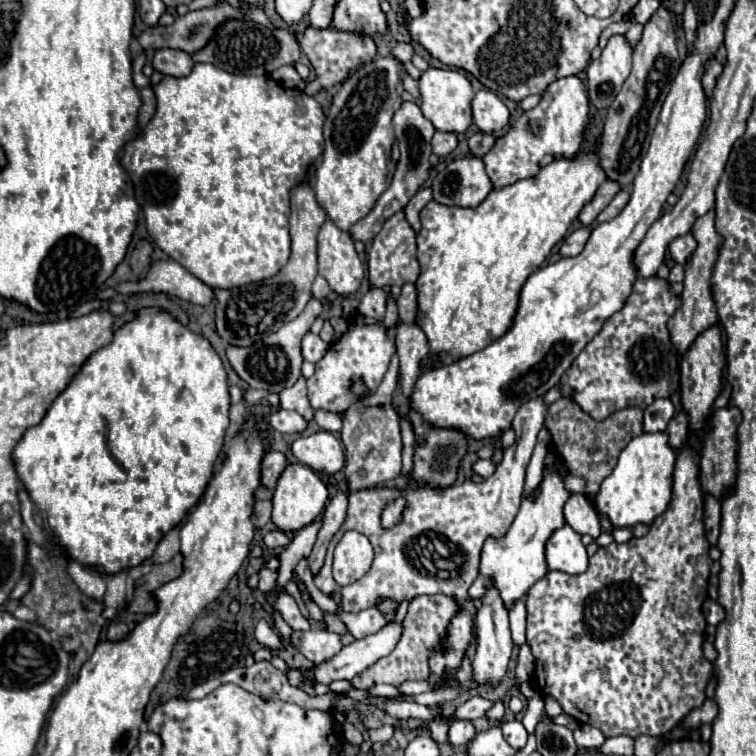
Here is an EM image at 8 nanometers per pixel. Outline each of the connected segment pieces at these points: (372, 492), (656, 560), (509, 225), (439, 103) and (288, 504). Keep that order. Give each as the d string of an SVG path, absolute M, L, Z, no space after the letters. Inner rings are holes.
M544 397L530 399L518 409L512 421L512 427L516 431L514 445L504 451L504 459L496 467L494 475L480 483L466 481L462 485L452 485L446 489L378 487L350 493L346 519L328 545L322 569L316 575L312 575L314 585L328 597L338 595L342 599L342 609L352 613L376 607L378 599L394 599L396 603L402 603L412 601L418 595L434 593L466 601L470 597L468 587L478 577L480 551L484 541L488 537L500 539L510 529L510 523L514 521L520 509L526 465L532 457L536 435L544 425L544 413ZM398 497L406 499L402 523L384 529L380 523L382 507L386 507L386 503L392 503ZM348 529L356 529L368 537L368 541L374 547L374 563L362 579L342 587L332 577L332 551Z
M692 433L688 445L676 459L676 493L672 493L668 509L654 519L648 535L640 539L632 537L622 545L612 543L600 547L590 557L584 573L568 575L550 571L526 595L526 641L536 659L534 675L540 675L540 691L552 695L566 715L600 729L604 737L630 735L636 739L638 735L664 735L706 699L712 665L702 655L706 627L702 603L708 595L706 587L712 559L702 523L704 493L698 481L698 451L700 443Z
M596 147L592 151L578 151L574 159L554 159L554 163L542 167L532 179L520 179L514 185L492 189L478 207L446 207L430 201L420 211L422 229L418 233L418 261L422 271L416 281L416 323L426 333L432 353L436 353L442 363L472 355L510 329L522 283L526 283L536 267L542 267L552 247L566 235L582 207L594 197L604 181L606 173L600 167L600 151Z
M428 67L420 75L420 93L422 93L422 113L426 119L432 121L432 125L438 131L450 131L450 133L464 133L472 123L472 111L470 101L474 97L472 85L468 77L456 69L436 69Z
M288 463L274 489L272 521L282 531L300 531L324 511L326 501L328 501L328 491L326 485L320 481L320 477L302 463Z

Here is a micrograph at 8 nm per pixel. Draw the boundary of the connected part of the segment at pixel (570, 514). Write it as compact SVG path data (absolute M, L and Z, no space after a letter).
M582 493L570 495L570 499L568 499L566 507L564 507L564 519L580 535L588 533L588 535L592 535L596 539L602 533L596 511L594 511L592 503Z

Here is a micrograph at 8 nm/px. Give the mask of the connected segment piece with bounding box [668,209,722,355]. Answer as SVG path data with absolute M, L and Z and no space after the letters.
M710 209L706 215L696 219L696 223L692 225L692 235L698 241L698 247L696 247L694 255L690 255L690 259L686 259L686 263L684 263L686 277L684 277L684 291L682 291L682 307L674 313L674 317L668 323L670 337L672 337L674 347L678 349L678 355L682 355L690 347L690 343L696 339L698 333L702 333L706 327L714 325L718 319L716 307L714 307L714 297L710 291L712 271L714 271L714 263L718 259L718 247L722 245L722 239L718 239L718 231L714 227L714 209Z

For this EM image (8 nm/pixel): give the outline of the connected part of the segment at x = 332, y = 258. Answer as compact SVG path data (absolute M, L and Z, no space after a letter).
M326 221L318 233L318 275L322 275L328 281L330 289L340 299L348 299L354 293L358 293L358 289L364 283L364 265L358 259L350 233L340 231L332 221Z

